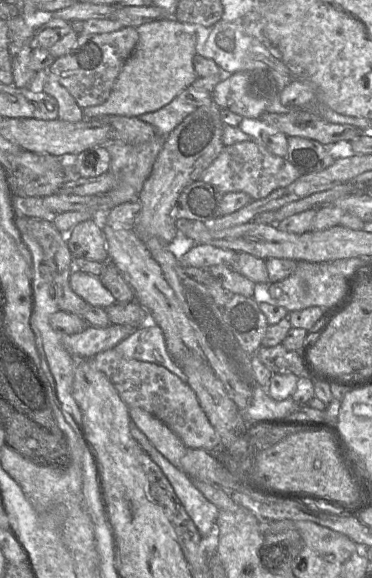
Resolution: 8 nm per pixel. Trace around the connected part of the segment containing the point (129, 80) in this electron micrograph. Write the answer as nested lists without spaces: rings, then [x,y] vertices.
[[[175,17],[161,18],[137,27],[139,36],[137,45],[122,68],[108,99],[100,105],[82,108],[84,118],[114,115],[139,117],[144,113],[157,111],[177,98],[198,77],[193,66],[197,27],[202,26],[184,24]]]

